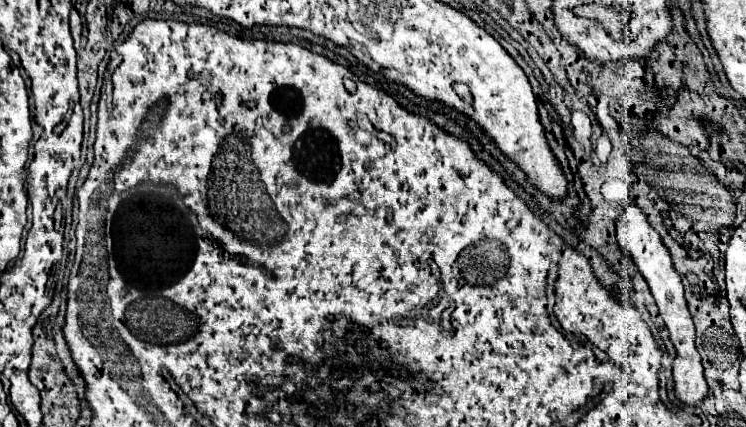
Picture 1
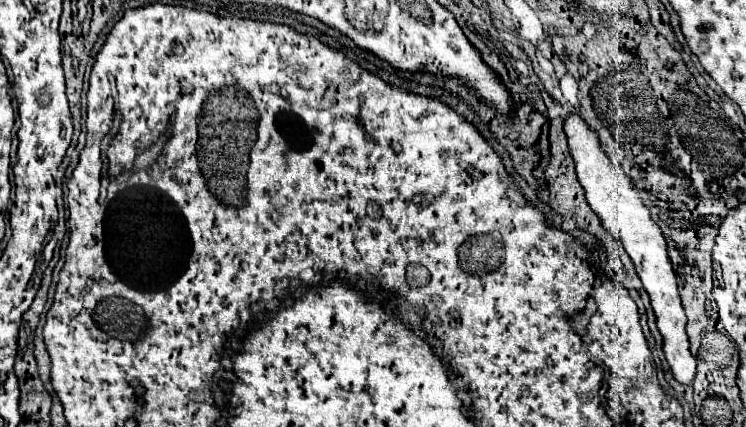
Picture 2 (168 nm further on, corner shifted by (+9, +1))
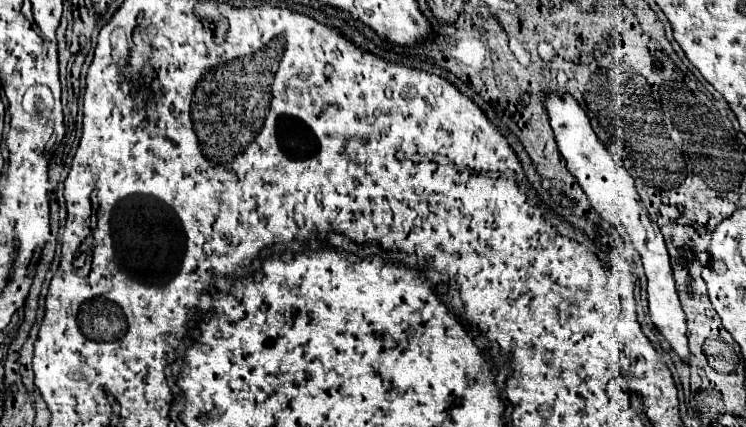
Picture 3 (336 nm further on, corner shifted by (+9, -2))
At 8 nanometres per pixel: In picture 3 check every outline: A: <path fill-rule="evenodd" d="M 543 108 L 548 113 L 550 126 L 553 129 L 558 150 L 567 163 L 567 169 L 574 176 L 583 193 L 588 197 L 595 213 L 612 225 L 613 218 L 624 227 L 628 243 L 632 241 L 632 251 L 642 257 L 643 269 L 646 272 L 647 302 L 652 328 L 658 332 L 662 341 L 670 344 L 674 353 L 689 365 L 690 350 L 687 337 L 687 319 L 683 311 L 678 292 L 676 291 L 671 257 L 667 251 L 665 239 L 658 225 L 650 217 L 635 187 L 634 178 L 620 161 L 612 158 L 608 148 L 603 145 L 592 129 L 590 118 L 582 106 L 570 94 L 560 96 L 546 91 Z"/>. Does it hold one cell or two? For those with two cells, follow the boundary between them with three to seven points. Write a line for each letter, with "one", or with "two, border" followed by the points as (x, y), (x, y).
A: one

